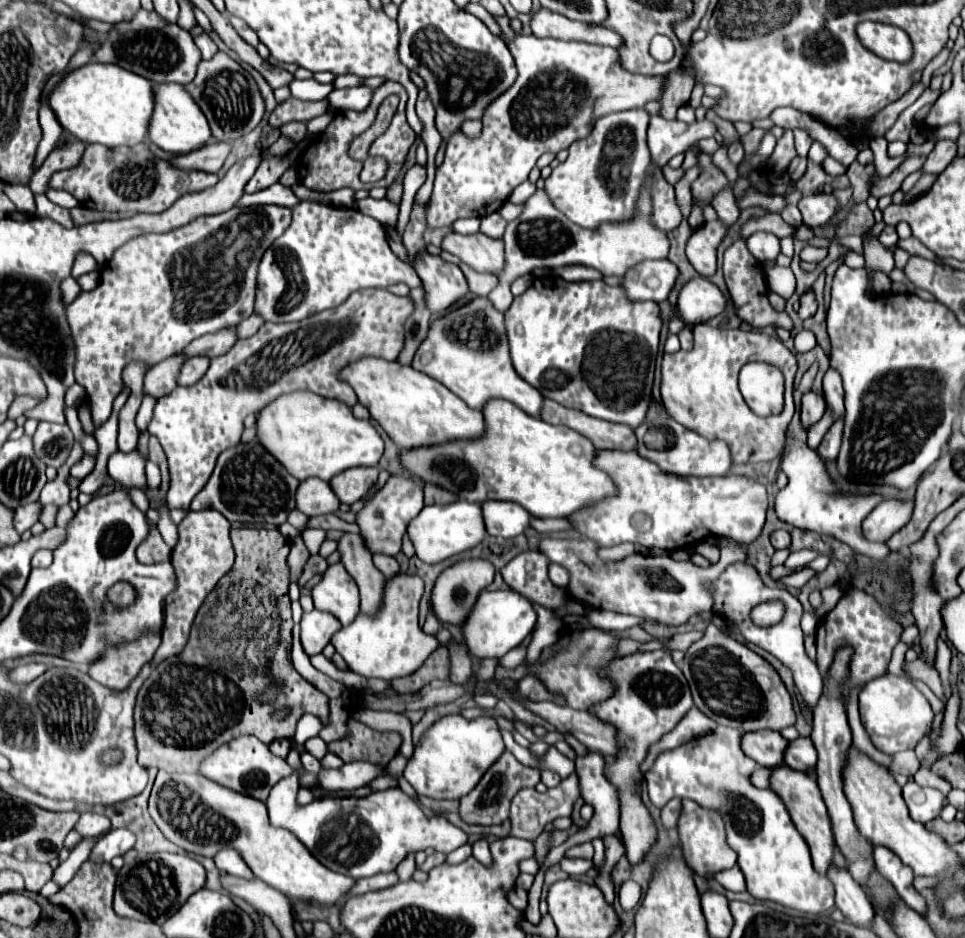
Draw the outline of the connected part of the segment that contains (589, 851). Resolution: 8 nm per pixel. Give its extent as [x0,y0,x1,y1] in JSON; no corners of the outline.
[565,843,593,859]

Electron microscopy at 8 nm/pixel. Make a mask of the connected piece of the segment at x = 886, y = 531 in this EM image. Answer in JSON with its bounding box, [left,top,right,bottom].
[863,499,913,543]

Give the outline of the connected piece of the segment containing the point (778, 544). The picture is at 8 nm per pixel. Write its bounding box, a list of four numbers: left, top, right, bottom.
[771,529,791,549]

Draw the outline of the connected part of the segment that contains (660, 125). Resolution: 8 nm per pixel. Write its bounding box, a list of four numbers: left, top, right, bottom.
[649,117,715,169]

